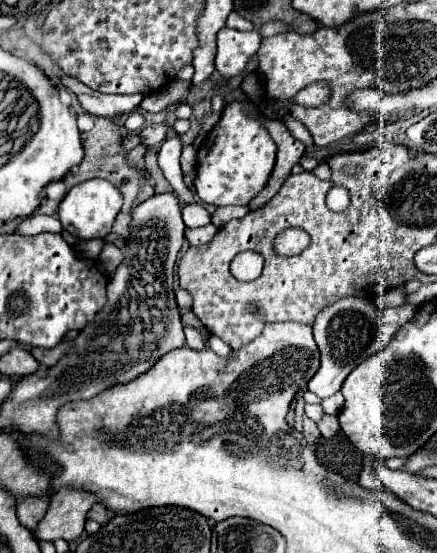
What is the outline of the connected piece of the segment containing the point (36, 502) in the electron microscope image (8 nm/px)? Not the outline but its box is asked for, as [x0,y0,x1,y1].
[17,498,49,530]

